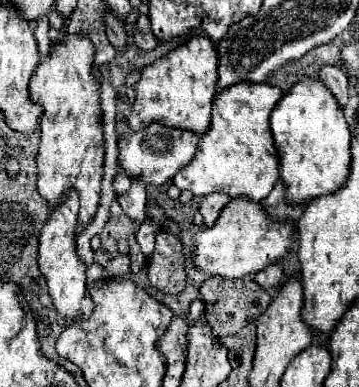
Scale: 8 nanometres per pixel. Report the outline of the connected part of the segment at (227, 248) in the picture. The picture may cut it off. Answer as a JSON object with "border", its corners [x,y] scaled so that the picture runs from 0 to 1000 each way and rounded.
{"border":[[[652,512],[613,553],[591,589],[568,589],[540,610],[540,687],[585,713],[618,718],[674,718],[685,708],[713,708],[786,667],[813,630],[819,589],[808,574],[774,579],[752,574],[741,548],[719,522],[685,512]]]}

